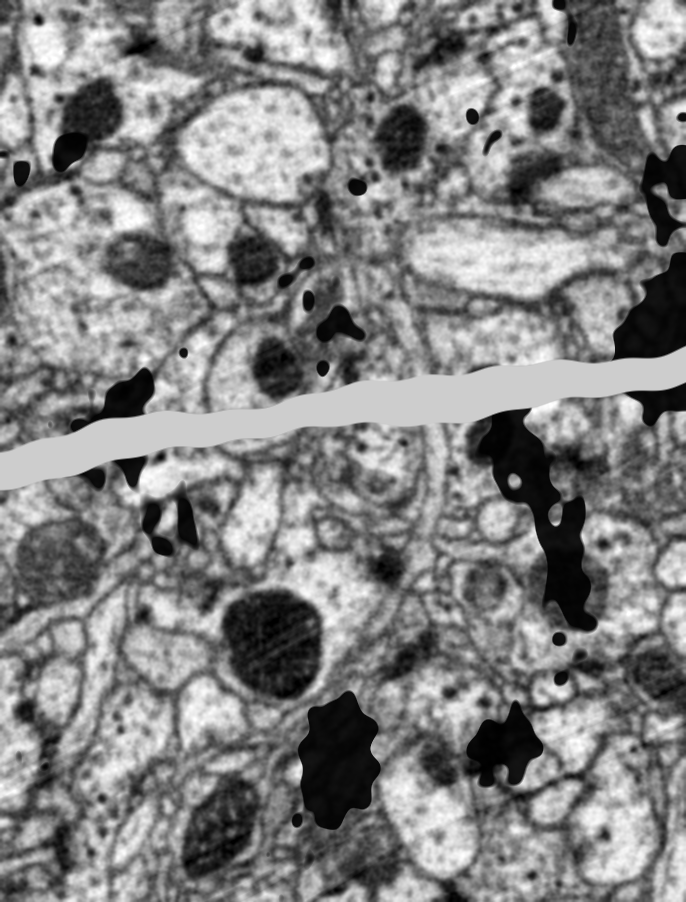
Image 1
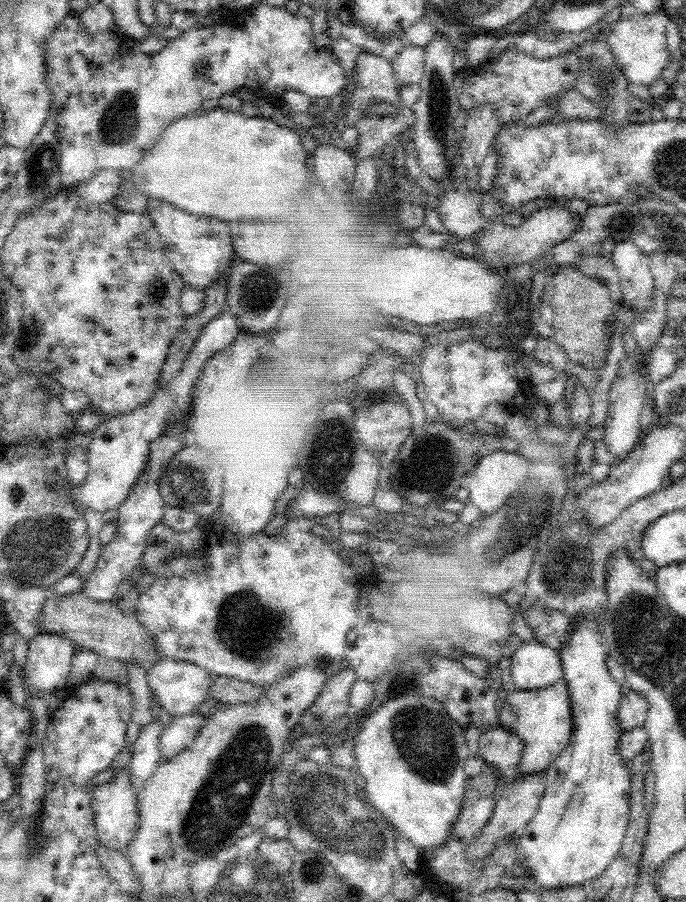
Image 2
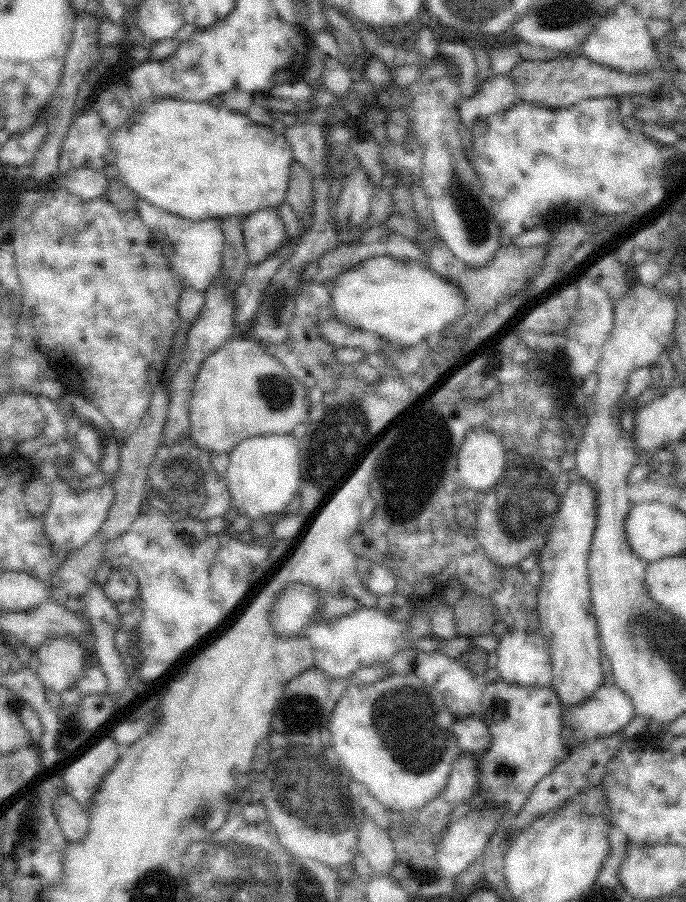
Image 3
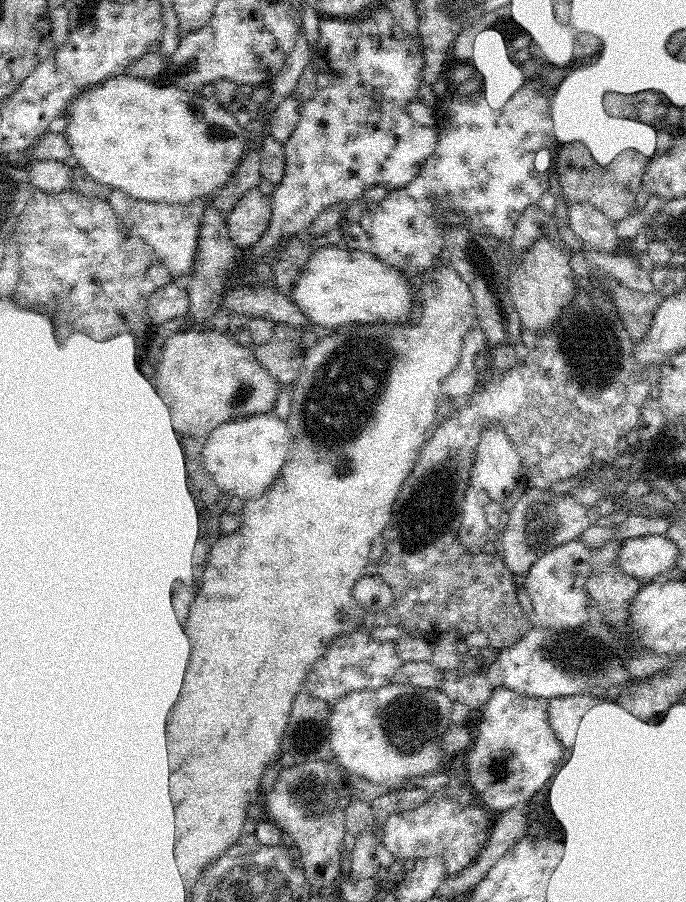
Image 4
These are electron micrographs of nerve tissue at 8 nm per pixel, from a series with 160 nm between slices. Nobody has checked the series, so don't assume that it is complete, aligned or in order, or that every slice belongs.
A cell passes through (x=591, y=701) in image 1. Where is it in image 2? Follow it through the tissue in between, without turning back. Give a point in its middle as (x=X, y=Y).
(x=541, y=720)

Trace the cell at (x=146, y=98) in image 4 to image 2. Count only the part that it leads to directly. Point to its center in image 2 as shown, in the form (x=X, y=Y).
(x=217, y=162)

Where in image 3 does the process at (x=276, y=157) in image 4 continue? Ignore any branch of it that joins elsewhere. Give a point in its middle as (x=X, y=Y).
(x=298, y=184)

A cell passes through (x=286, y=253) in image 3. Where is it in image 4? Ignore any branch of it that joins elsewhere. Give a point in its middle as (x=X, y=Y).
(x=359, y=131)

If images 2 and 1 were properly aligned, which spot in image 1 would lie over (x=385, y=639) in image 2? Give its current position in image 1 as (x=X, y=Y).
(x=388, y=649)

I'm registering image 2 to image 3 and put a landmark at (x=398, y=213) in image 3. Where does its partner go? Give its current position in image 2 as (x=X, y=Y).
(x=391, y=205)

